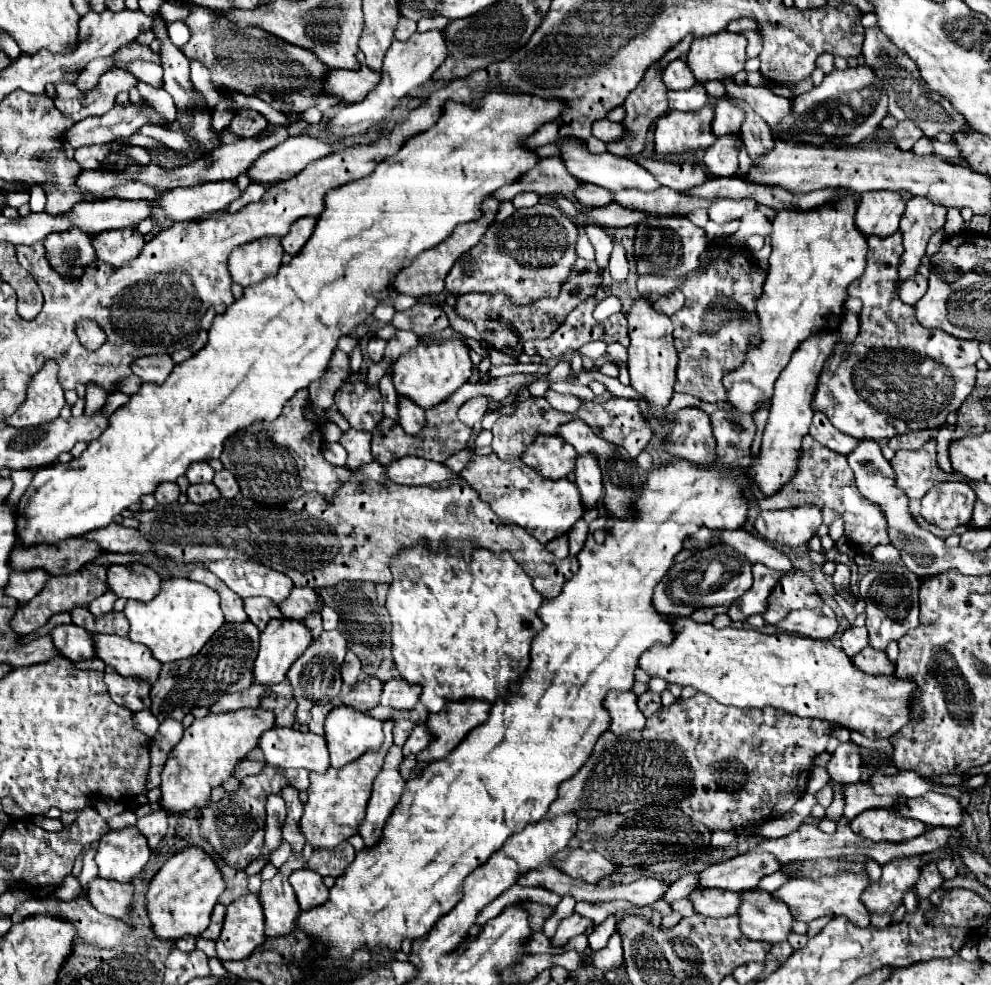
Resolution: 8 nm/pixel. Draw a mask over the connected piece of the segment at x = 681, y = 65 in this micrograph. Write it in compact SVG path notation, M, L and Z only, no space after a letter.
M675 59L671 61L665 71L663 71L663 83L667 85L667 89L691 89L691 85L695 85L695 77L693 73L687 69L683 59Z

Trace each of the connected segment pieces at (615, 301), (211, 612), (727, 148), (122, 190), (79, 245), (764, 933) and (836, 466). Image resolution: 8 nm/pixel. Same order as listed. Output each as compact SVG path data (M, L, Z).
M609 296L600 301L594 311L593 317L596 321L604 321L612 314L621 311L621 302L617 296Z
M189 579L161 581L161 591L157 597L151 601L127 601L123 613L131 625L129 639L147 645L153 657L161 663L187 659L199 653L199 649L223 625L219 595L207 585L193 583Z
M733 133L733 135L723 135L715 141L717 147L709 147L705 151L705 167L709 169L711 175L721 175L721 177L729 177L729 175L735 175L737 171L737 155L739 155L739 149L737 149L737 143L739 143L739 135Z
M127 183L117 187L115 197L127 197L127 199L145 199L145 201L155 201L157 191L149 185L143 183Z
M69 229L67 233L53 233L47 237L43 245L47 245L47 253L51 253L51 263L63 273L69 273L73 267L73 275L79 277L79 265L87 261L95 261L95 251L91 249L89 235L79 233L79 229Z
M743 891L743 905L739 907L743 933L753 941L777 945L791 935L793 915L787 905L775 901L771 893Z
M811 435L803 437L801 443L801 457L795 475L785 483L775 495L763 495L759 487L755 485L753 477L749 475L749 491L753 495L753 503L759 507L759 511L781 511L789 507L801 507L801 505L817 505L825 515L825 525L831 525L837 517L845 523L845 537L853 543L853 547L859 553L869 555L875 545L889 545L889 533L887 533L887 517L879 509L879 505L871 503L863 495L859 495L859 489L855 485L855 477L851 473L851 467L847 465L847 459L841 453L835 453L823 445L819 445Z

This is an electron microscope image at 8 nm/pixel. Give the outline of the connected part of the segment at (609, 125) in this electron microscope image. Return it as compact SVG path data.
M599 119L599 121L595 121L595 125L593 125L593 135L595 135L597 139L601 139L603 143L619 139L621 133L623 133L621 123L613 123L613 121L609 121L609 119Z

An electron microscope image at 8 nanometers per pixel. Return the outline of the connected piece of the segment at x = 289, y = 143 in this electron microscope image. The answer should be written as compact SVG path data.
M289 137L281 145L269 149L261 157L253 161L253 165L245 171L251 181L257 183L275 183L287 181L303 171L311 161L321 159L329 153L329 147L317 137Z

